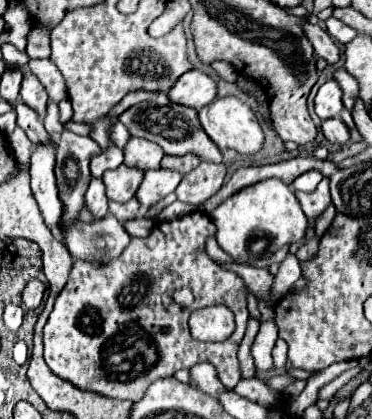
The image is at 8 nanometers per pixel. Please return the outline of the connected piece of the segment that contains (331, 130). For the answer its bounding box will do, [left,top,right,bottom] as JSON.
[322,118,350,144]

